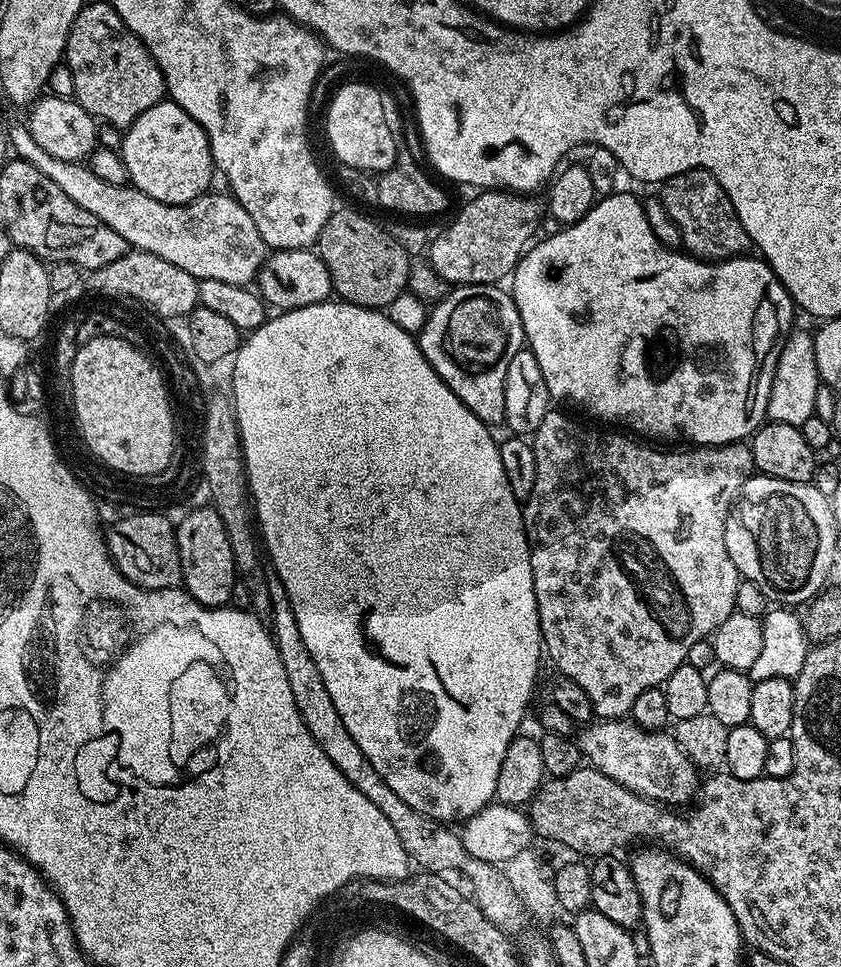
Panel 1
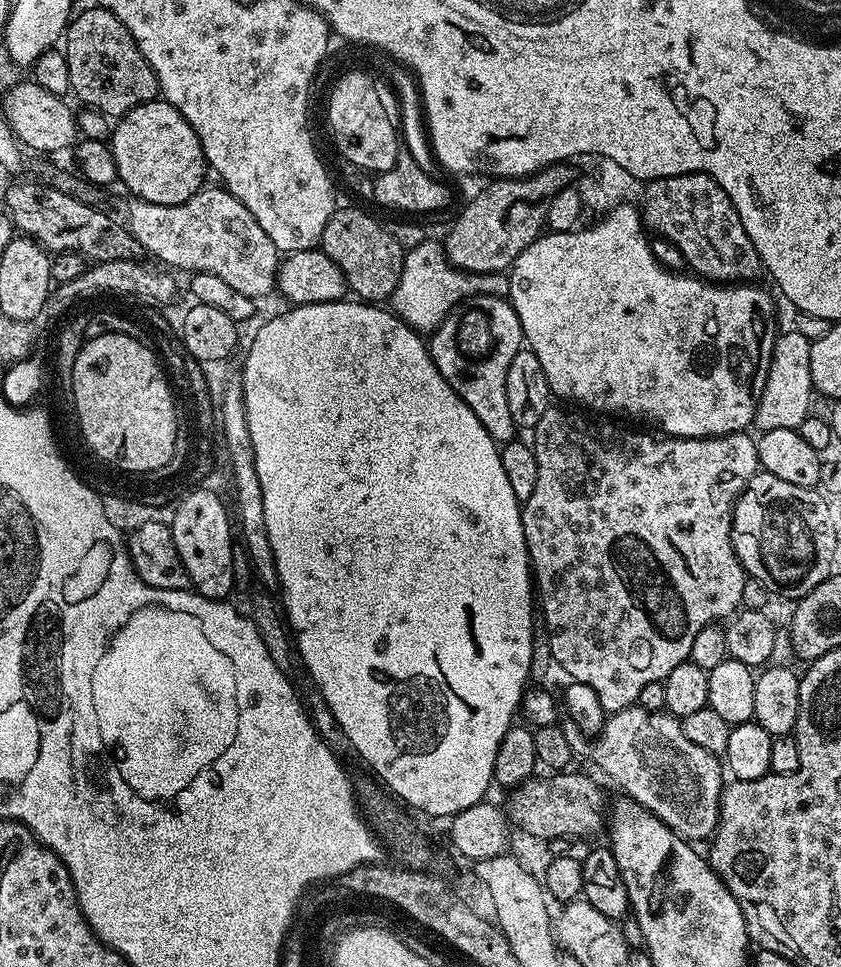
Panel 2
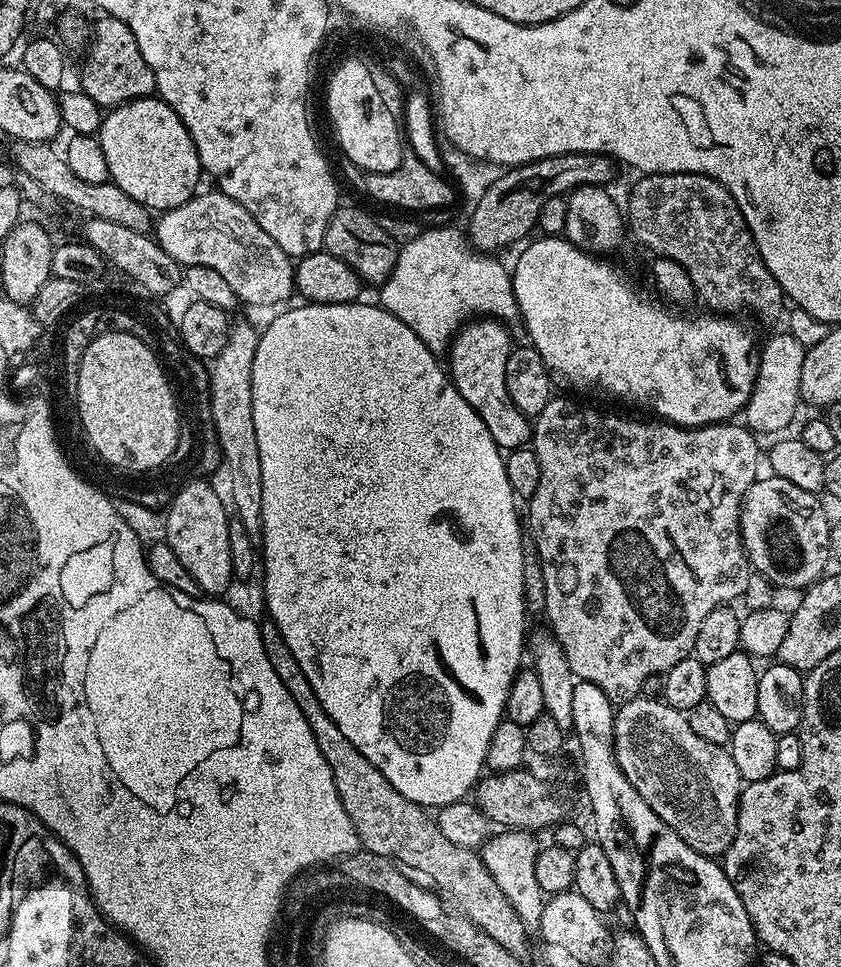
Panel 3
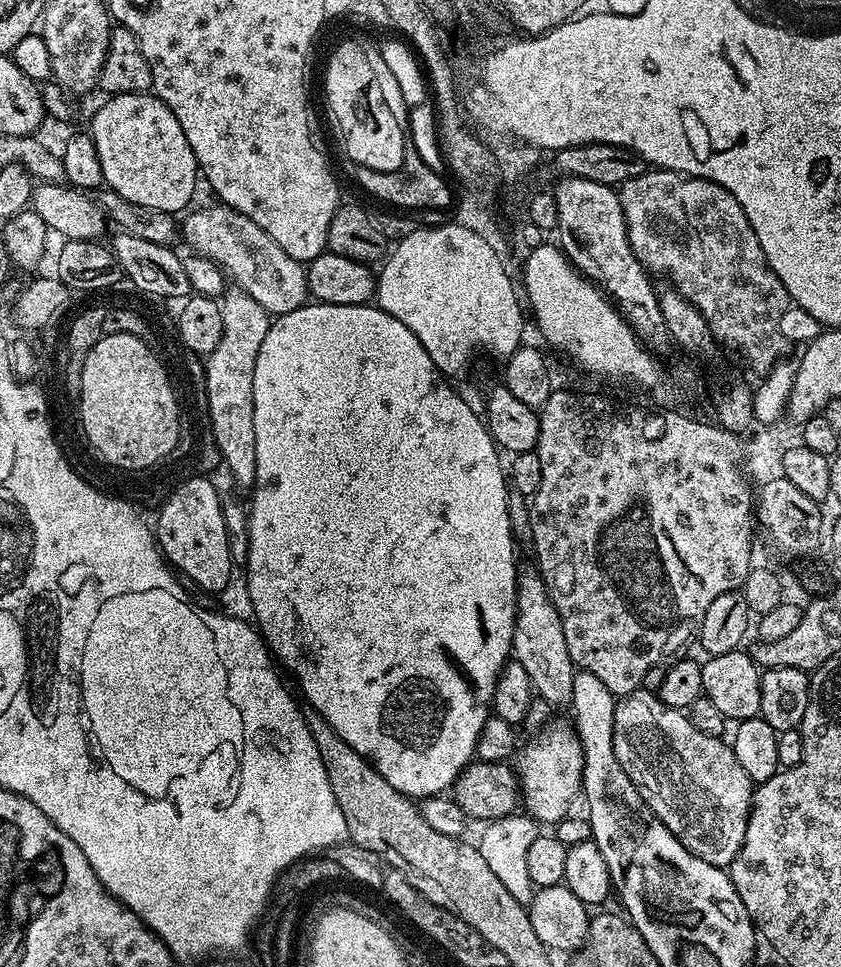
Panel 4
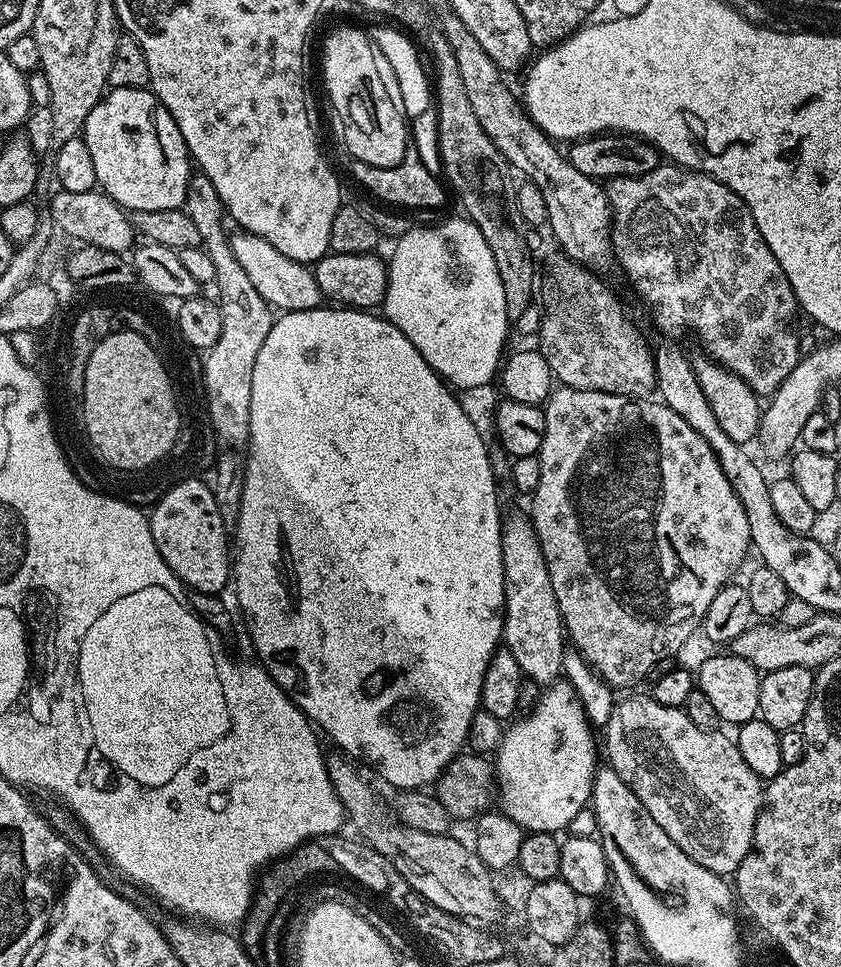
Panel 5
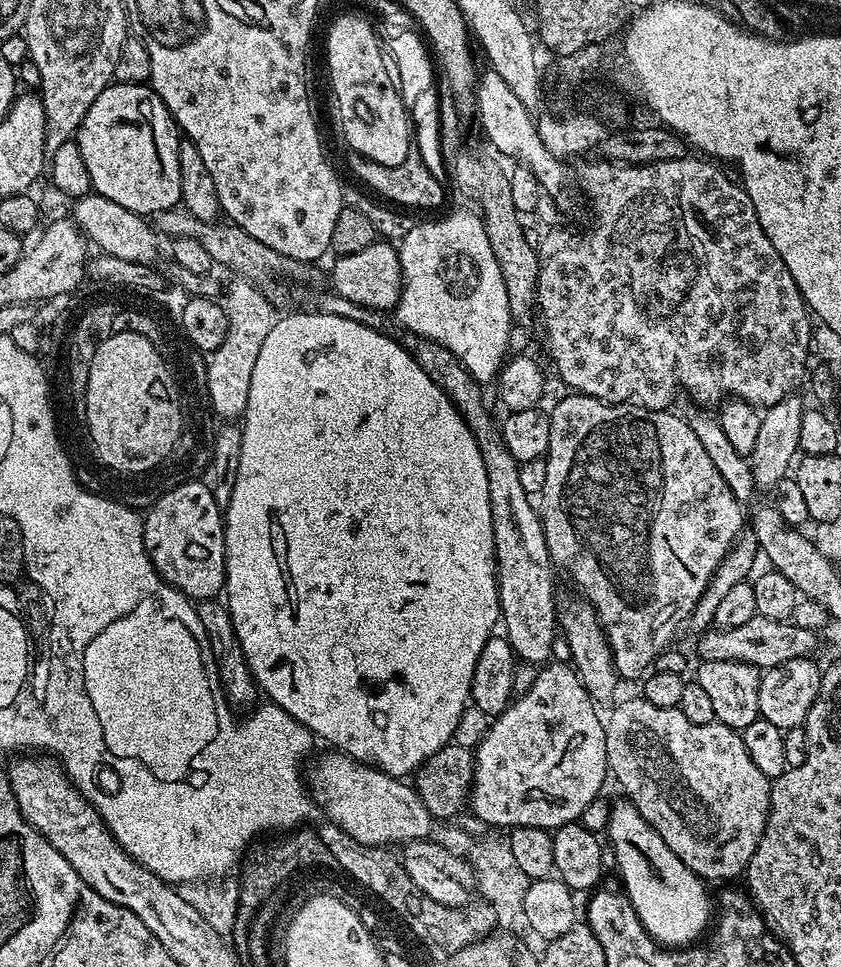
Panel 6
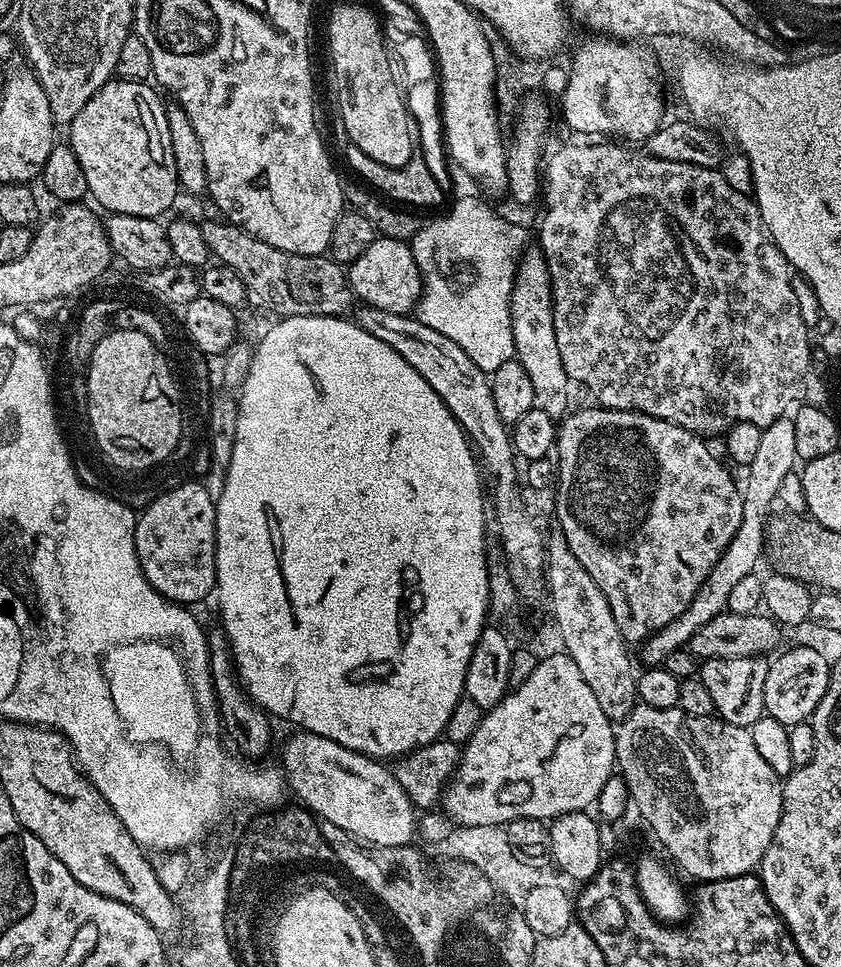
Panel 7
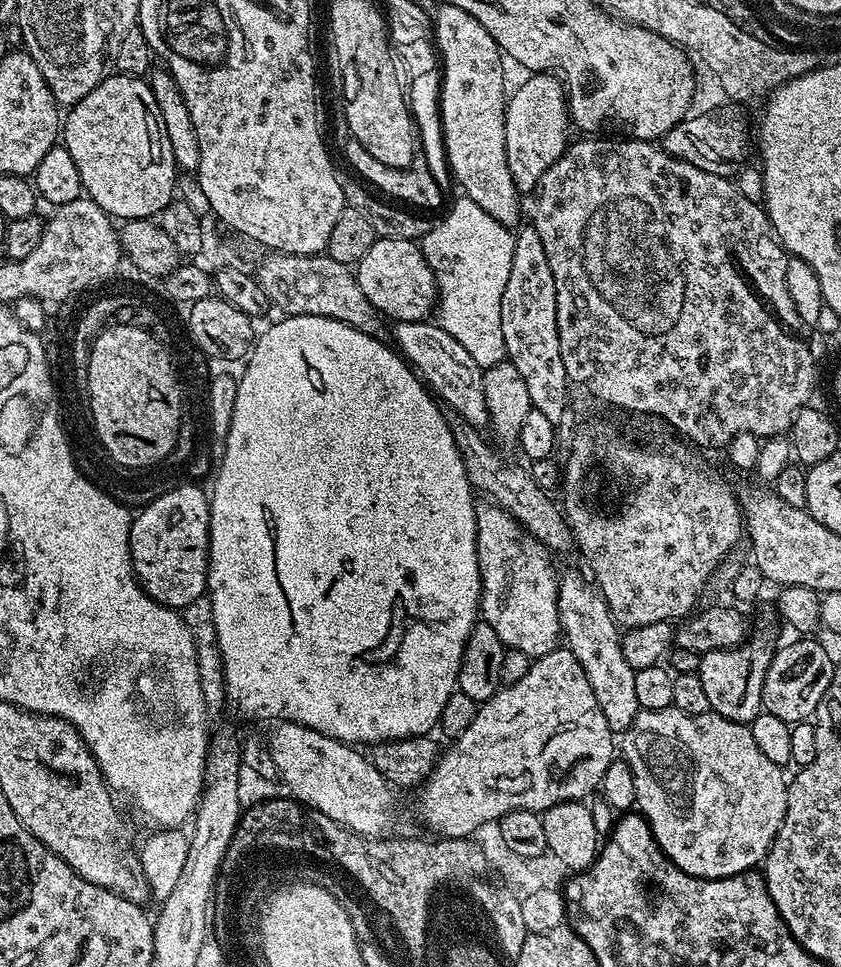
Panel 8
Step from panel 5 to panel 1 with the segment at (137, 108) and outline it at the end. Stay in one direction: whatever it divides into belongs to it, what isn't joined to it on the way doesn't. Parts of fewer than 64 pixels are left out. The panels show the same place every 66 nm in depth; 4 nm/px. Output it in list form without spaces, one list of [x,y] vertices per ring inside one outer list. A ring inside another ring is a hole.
[[[170,98],[158,101],[146,114],[138,114],[129,128],[123,129],[119,146],[120,157],[126,162],[130,184],[158,202],[184,204],[207,193],[213,186],[212,151],[208,136]]]

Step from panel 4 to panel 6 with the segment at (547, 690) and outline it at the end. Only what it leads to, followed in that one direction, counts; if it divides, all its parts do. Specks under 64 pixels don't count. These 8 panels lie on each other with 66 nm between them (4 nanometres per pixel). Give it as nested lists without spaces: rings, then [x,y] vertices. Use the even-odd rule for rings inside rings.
[[[411,337],[408,342],[408,348],[411,352],[412,356],[416,361],[419,362],[419,365],[422,366],[424,370],[433,378],[436,385],[438,385],[443,391],[447,394],[449,398],[451,398],[452,403],[456,405],[456,408],[459,409],[462,417],[467,422],[467,424],[471,428],[471,432],[475,436],[475,440],[478,442],[479,449],[482,450],[482,460],[483,465],[486,466],[486,474],[487,481],[489,483],[489,491],[490,491],[490,508],[491,508],[491,521],[494,523],[494,542],[495,542],[495,554],[496,554],[496,571],[497,571],[497,584],[499,586],[499,598],[500,598],[500,610],[501,610],[501,619],[502,626],[504,624],[506,630],[504,630],[506,638],[510,641],[513,652],[516,653],[517,657],[521,661],[533,662],[535,665],[541,665],[547,663],[553,656],[552,654],[552,646],[554,644],[554,636],[558,634],[558,599],[556,600],[556,594],[554,592],[554,565],[552,559],[549,557],[549,547],[546,546],[546,538],[544,527],[541,524],[539,511],[537,507],[530,502],[531,497],[528,492],[526,492],[522,487],[522,482],[519,481],[519,464],[514,459],[513,455],[506,449],[506,444],[504,440],[501,438],[500,429],[497,426],[496,422],[493,422],[487,408],[484,406],[484,396],[482,392],[484,392],[483,387],[477,383],[476,379],[468,372],[466,369],[461,366],[460,363],[457,362],[457,359],[451,354],[450,350],[446,350],[444,346],[439,346],[433,340],[422,339],[420,337]]]

